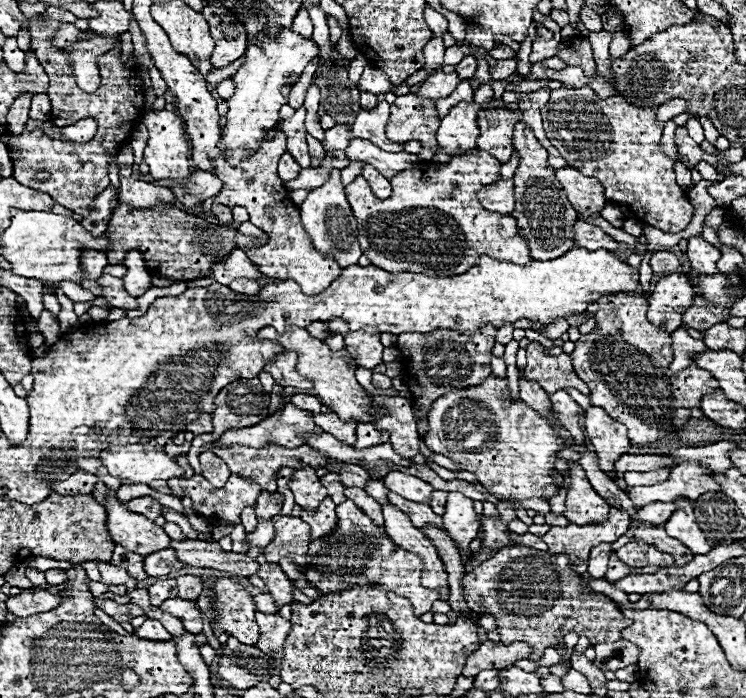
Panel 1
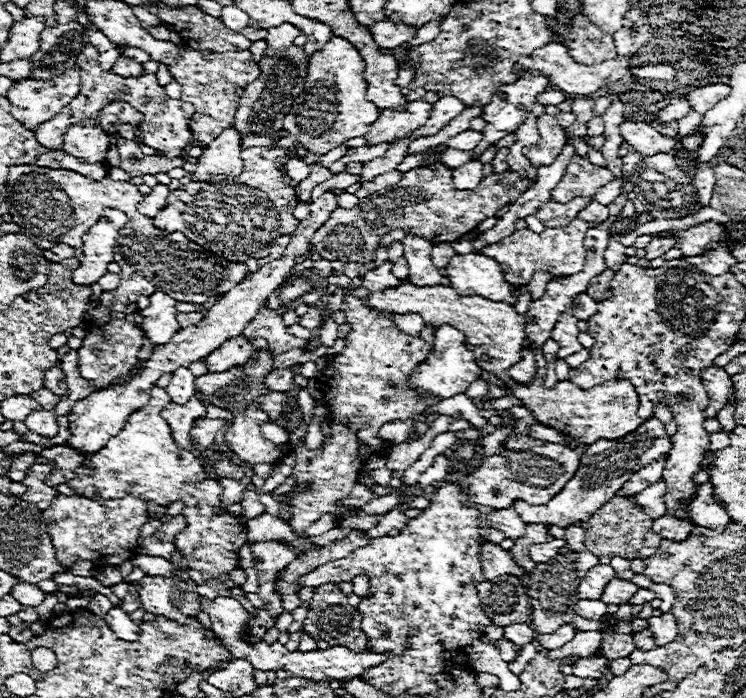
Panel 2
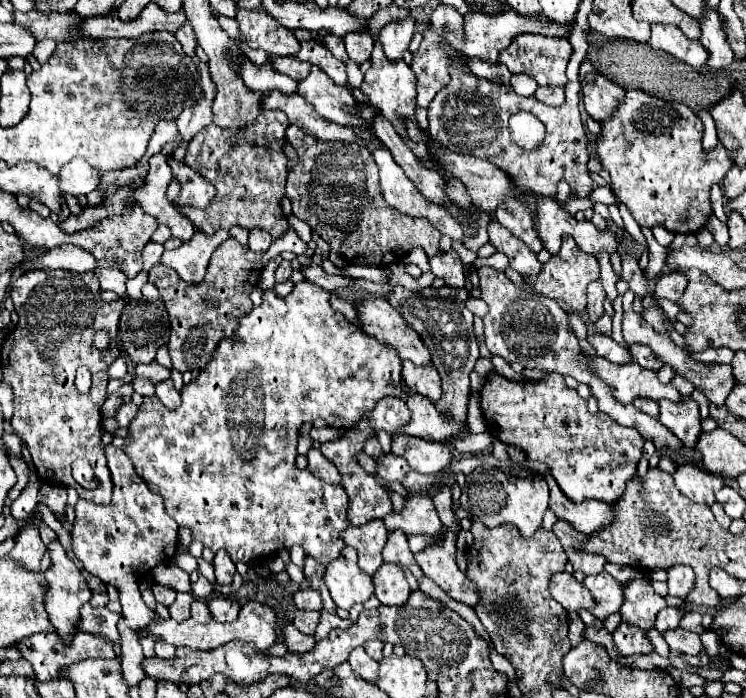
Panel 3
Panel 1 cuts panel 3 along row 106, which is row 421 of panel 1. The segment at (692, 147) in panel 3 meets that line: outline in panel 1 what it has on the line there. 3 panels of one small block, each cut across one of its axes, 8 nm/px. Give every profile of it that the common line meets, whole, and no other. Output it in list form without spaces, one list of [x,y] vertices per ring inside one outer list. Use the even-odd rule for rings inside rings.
[[[602,296],[600,298],[600,310],[596,312],[596,328],[590,334],[580,336],[576,342],[572,356],[572,364],[576,374],[588,384],[590,388],[590,400],[592,406],[604,408],[608,416],[628,426],[628,438],[630,442],[638,446],[646,446],[650,442],[662,440],[682,428],[692,418],[692,408],[700,408],[702,396],[716,392],[718,382],[710,372],[702,372],[702,368],[694,368],[690,364],[682,372],[670,372],[670,362],[674,358],[672,354],[672,340],[668,332],[658,330],[652,326],[646,318],[648,312],[648,300],[640,296]]]

